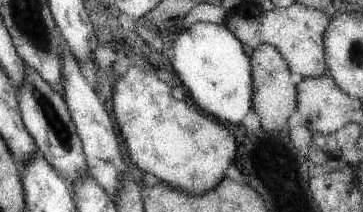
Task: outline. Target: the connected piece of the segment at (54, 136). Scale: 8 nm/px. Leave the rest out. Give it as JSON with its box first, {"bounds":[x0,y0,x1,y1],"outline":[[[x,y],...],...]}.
{"bounds":[17,65,86,183],"outline":[[[25,65],[24,79],[17,89],[18,109],[22,123],[45,162],[66,181],[74,183],[86,174],[86,160],[64,98],[50,89],[36,70]]]}

